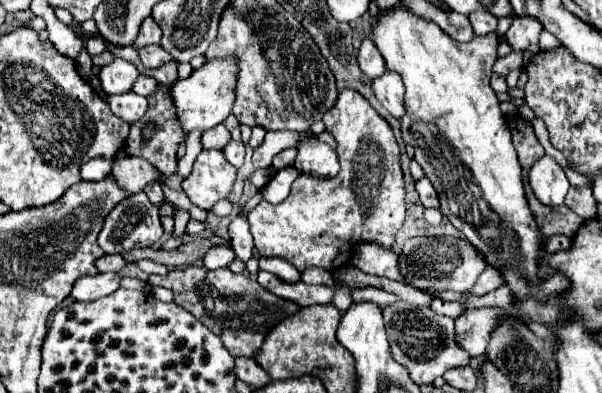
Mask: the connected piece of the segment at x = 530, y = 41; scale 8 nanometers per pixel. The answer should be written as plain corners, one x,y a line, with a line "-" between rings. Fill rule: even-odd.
512,17
512,25
506,33
506,41
510,43
512,49
524,51
524,67
528,61
534,57
534,53
540,51
538,47
538,35
542,31
542,23
534,21
534,17

